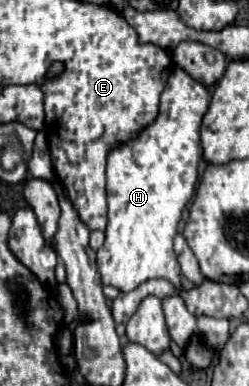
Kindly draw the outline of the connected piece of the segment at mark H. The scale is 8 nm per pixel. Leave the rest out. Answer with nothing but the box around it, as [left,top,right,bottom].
[97,69,209,291]

